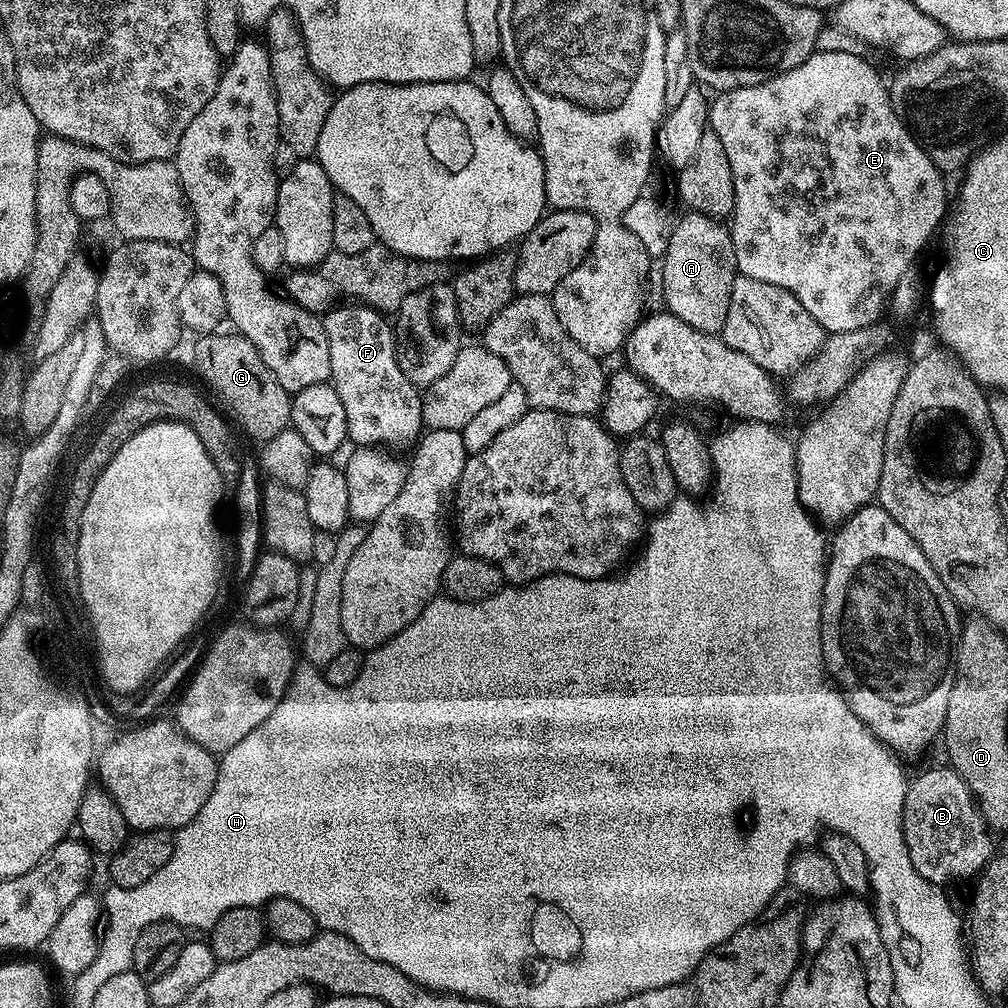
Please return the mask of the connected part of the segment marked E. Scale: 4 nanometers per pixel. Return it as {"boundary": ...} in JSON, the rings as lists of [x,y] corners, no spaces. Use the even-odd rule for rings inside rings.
{"boundary":[[[815,51],[810,58],[806,58],[806,62],[794,66],[794,70],[779,72],[774,78],[770,78],[761,84],[742,86],[729,92],[713,95],[708,105],[707,127],[714,134],[718,134],[722,147],[726,149],[726,159],[730,161],[730,174],[734,174],[734,210],[730,217],[730,231],[732,233],[732,241],[734,242],[734,258],[736,259],[737,273],[742,276],[749,276],[750,278],[758,278],[758,282],[770,282],[770,286],[782,286],[782,290],[790,290],[790,294],[794,294],[794,298],[798,298],[798,302],[802,302],[802,306],[806,306],[806,314],[810,314],[810,318],[814,318],[814,322],[818,322],[818,326],[822,326],[825,333],[828,334],[841,332],[842,330],[862,330],[862,326],[875,324],[883,317],[880,315],[883,314],[884,307],[886,309],[889,307],[892,292],[895,290],[896,285],[898,285],[898,278],[910,272],[910,269],[913,267],[911,264],[915,262],[916,255],[927,246],[928,239],[936,232],[936,227],[943,220],[945,223],[946,213],[950,208],[950,200],[948,204],[948,188],[944,185],[944,180],[946,180],[945,173],[941,172],[938,166],[934,166],[934,162],[924,153],[920,143],[913,138],[912,133],[900,121],[900,116],[892,105],[892,93],[889,85],[886,83],[886,80],[880,77],[879,70],[870,61],[871,59],[859,56],[858,54],[826,54],[825,52]]]}

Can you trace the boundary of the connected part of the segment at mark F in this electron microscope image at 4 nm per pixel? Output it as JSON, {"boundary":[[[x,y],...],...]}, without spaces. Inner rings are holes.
{"boundary":[[[344,302],[329,308],[322,319],[326,342],[330,342],[330,383],[342,398],[342,410],[346,410],[348,439],[356,446],[411,445],[424,428],[424,398],[398,366],[394,328],[384,321],[385,313],[363,302]]]}

